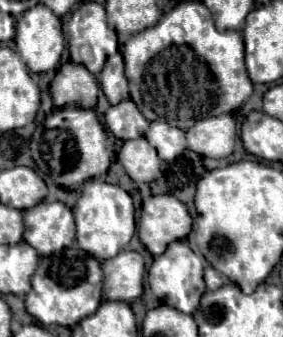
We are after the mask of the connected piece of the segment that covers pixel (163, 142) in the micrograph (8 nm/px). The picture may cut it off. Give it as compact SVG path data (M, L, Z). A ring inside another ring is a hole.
M151 123L149 131L145 133L145 139L153 143L163 161L173 161L185 151L185 133L177 127L171 127L169 123Z

